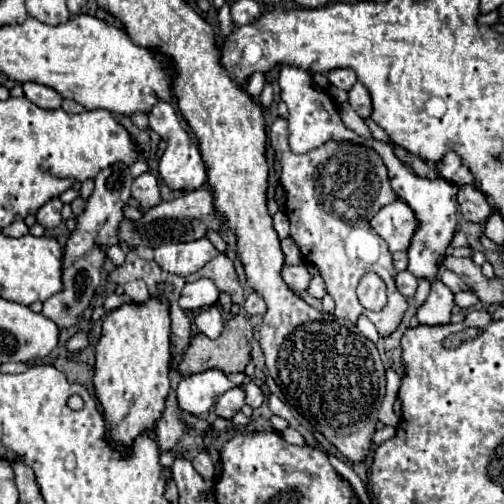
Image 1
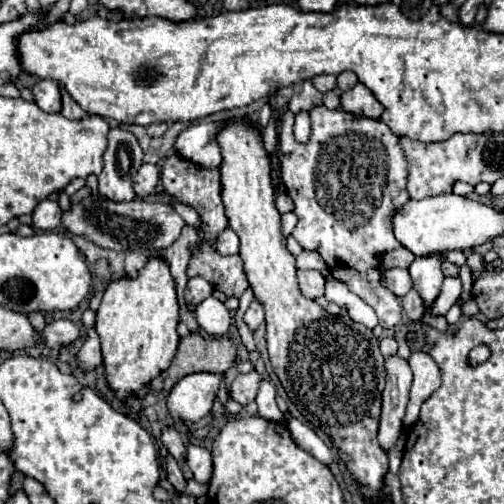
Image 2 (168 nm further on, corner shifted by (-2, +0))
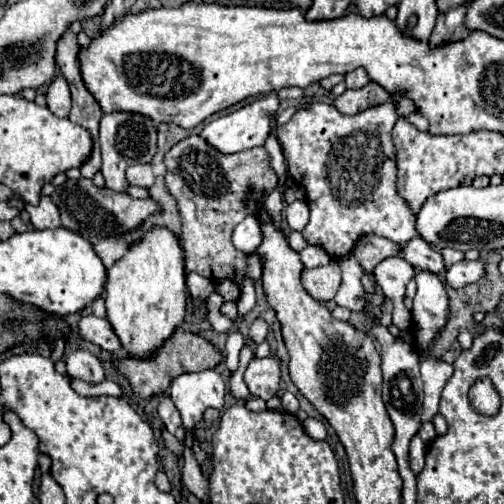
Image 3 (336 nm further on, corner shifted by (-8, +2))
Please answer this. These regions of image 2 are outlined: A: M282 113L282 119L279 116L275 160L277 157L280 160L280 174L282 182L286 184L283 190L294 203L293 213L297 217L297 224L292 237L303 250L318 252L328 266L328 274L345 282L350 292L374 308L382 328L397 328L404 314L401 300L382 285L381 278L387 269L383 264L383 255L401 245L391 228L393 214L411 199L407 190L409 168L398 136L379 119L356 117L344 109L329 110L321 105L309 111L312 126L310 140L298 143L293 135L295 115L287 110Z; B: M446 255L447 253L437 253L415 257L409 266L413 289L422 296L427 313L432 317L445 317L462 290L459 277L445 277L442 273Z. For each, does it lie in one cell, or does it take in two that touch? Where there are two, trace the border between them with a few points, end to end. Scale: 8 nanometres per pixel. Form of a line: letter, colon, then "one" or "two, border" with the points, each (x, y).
A: one
B: two, border (444, 276), (437, 296), (428, 309)

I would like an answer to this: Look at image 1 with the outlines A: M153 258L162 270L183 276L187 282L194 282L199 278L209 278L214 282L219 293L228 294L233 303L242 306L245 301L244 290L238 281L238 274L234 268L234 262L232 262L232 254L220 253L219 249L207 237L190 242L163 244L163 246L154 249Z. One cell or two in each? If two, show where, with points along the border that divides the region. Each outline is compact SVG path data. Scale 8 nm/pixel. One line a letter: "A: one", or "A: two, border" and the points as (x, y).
A: two, border (221, 254), (213, 257), (202, 267), (185, 277)

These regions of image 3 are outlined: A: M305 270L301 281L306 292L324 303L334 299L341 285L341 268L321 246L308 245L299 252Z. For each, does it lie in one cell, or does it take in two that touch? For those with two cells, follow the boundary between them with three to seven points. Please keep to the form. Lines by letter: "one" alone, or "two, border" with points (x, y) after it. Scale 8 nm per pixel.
A: two, border (333, 260), (317, 267), (305, 269)

